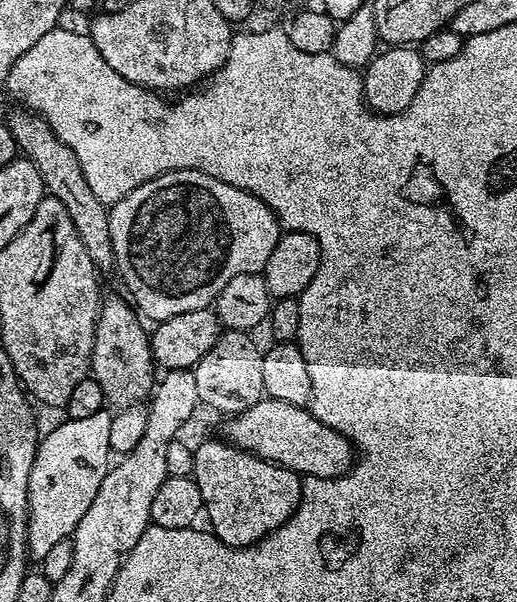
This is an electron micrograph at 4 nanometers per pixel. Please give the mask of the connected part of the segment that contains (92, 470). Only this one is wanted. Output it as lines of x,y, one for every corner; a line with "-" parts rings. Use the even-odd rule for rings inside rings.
103,408
91,417
82,419
63,419
64,422
54,427
47,435
41,437
37,453
34,456
32,470
29,471
27,516
28,534
26,535
29,555
40,562
44,555
56,546
57,542
69,539
84,518
85,511
91,506
100,490
100,484
107,476
112,458
110,449
110,426
113,415
109,409

